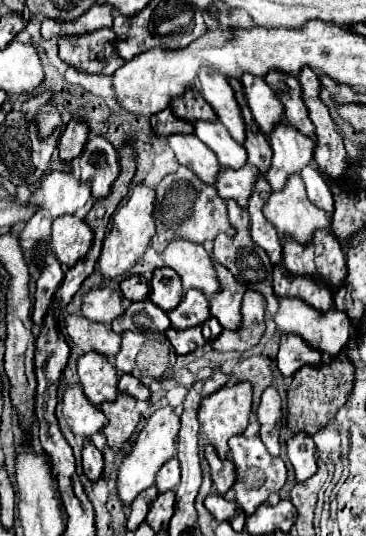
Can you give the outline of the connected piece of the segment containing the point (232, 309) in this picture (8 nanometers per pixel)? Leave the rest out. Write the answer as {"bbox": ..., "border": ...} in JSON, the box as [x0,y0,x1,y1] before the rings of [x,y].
{"bbox":[209,262,247,330],"border":[[[215,262],[215,270],[219,274],[221,292],[211,298],[211,304],[209,304],[211,316],[215,316],[225,330],[235,330],[241,324],[239,308],[241,308],[241,298],[247,288],[243,288],[243,284],[239,284],[231,276],[231,272],[217,262]]]}

